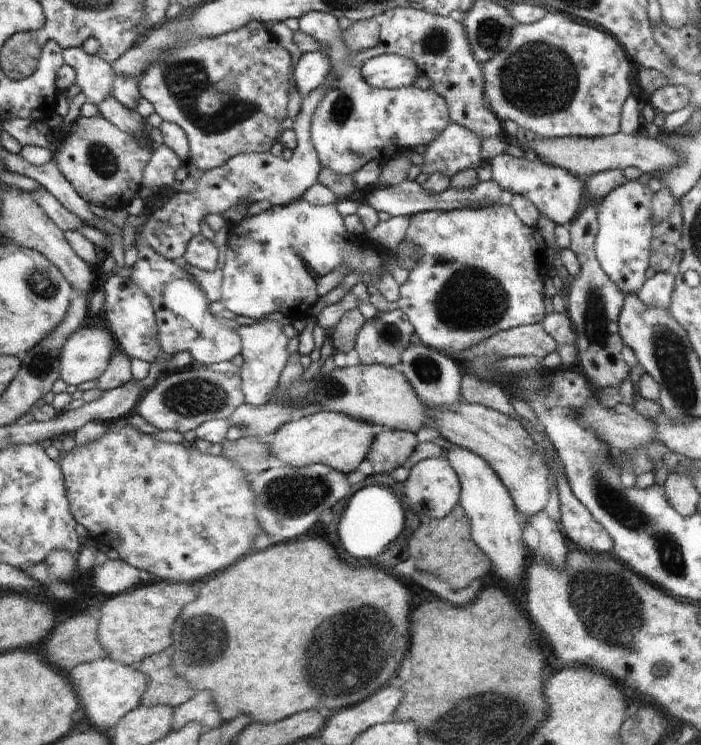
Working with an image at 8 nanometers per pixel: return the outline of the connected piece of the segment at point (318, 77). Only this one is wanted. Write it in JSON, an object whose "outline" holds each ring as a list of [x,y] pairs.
{"outline":[[[325,50],[304,53],[295,69],[295,79],[300,95],[307,95],[320,86],[332,68],[333,62]]]}

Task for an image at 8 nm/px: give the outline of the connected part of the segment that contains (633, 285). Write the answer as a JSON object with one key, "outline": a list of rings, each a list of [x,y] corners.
{"outline":[[[636,179],[625,181],[598,201],[595,255],[602,270],[623,294],[636,293],[647,279],[644,272],[654,235],[652,215],[652,190]]]}

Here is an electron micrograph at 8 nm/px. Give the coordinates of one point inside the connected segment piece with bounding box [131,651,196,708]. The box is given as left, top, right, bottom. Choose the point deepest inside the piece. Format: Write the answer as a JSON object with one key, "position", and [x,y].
{"position":[165,687]}

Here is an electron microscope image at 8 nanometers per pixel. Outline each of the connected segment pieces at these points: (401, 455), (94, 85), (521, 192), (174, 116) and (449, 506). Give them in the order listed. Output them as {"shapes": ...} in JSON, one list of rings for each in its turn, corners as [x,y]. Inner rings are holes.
{"shapes":[[[[378,429],[365,461],[372,464],[376,474],[392,472],[405,464],[418,444],[419,440],[414,433],[396,429]]],[[[82,47],[65,50],[65,61],[76,72],[75,84],[86,96],[86,102],[98,106],[112,95],[113,68],[102,57],[87,54]]],[[[508,151],[490,160],[492,180],[496,181],[502,190],[508,190],[512,196],[522,196],[530,200],[539,214],[544,214],[557,225],[572,222],[581,211],[585,199],[585,186],[582,185],[584,180],[573,175],[568,169],[542,162],[540,159],[528,160],[525,156],[513,156]]],[[[250,21],[223,35],[182,39],[164,51],[151,65],[146,65],[137,85],[141,96],[154,106],[163,121],[178,124],[187,134],[189,156],[186,165],[192,170],[209,171],[222,167],[233,156],[265,153],[276,144],[280,122],[286,118],[290,64],[290,54],[270,32],[266,32],[262,22]],[[228,76],[236,82],[234,90],[218,90],[216,84],[224,82]]],[[[445,456],[418,462],[411,468],[405,483],[408,504],[424,522],[432,522],[452,514],[461,500],[461,479]]]]}

